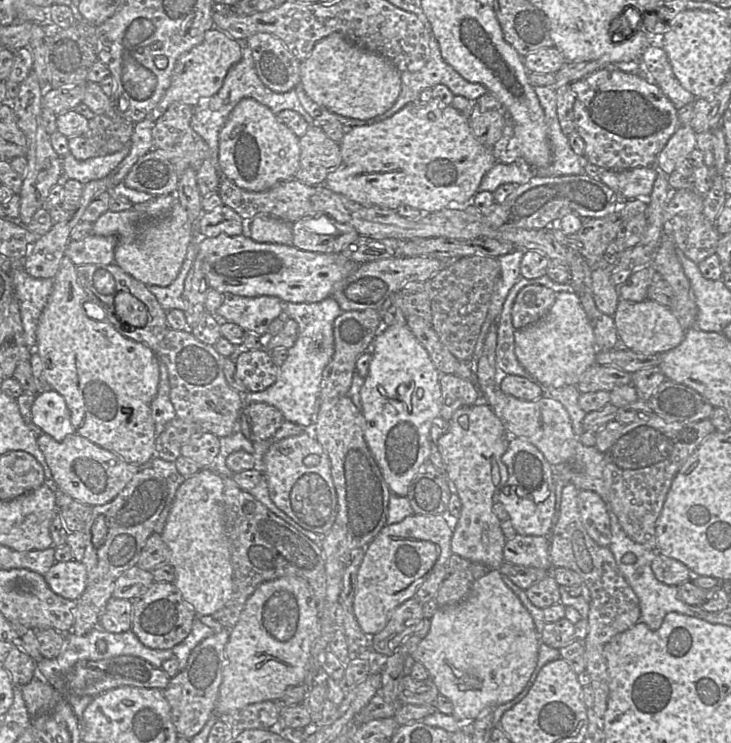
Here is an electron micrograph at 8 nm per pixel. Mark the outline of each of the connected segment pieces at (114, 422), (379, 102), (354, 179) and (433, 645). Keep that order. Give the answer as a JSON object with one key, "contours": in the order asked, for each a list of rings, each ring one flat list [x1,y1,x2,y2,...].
{"contours":[[[64,256,53,278,52,292,36,331,35,349,43,363,43,376,51,390,57,391,65,399,76,434,115,453,127,463,141,466,155,457,157,434,151,403,158,390,160,359,146,344,122,335,106,320,91,317,85,308,88,301,97,303,96,297,89,291,87,294,81,286,77,266]],[[338,32,320,39,299,65,300,84,317,104,350,118,370,119,383,114,397,100,401,75,386,57,372,52]],[[432,97,425,105,415,105,413,102,406,104,402,109,391,117,372,125,354,126,346,128,346,132,340,142,342,161,339,167,329,173,323,181,323,185,329,190,342,194,350,200,364,206,380,207,383,209,396,210,400,205,409,205,418,210,435,212,449,207,450,205,469,205,469,201,479,191,479,185,483,176,496,164,493,148,485,147,473,135,470,120,451,104,444,103,440,98]],[[492,568,487,574,480,577,473,583,470,592,463,600,455,604,440,606,437,609,431,617,431,624,428,633,420,641,411,656,416,662,420,662,425,666,429,672,430,679,436,685,439,694,450,699,453,705,452,715,456,720,476,720,480,715,482,715,482,712,493,711,497,706,515,699,523,691,536,668,540,644,541,634,537,632,531,614,521,603,517,595,505,584,499,570]]]}

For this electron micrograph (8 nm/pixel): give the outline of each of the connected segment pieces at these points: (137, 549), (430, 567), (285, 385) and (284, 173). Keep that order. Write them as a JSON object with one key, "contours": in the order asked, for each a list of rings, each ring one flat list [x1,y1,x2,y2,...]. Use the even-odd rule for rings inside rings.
{"contours":[[[148,467,137,472,126,487,110,502,92,506,91,515,85,523,85,552,82,562,87,570,84,593,76,601,72,632,83,636,96,627,108,601,113,597,118,577,136,566,146,540,154,532,154,526,167,504,169,486,166,477,157,469],[104,515,108,527,106,540,100,547,92,543,92,525,96,518]],[[447,511,443,514,426,516,413,514,395,524,386,524,366,547,357,573,356,590,353,600,353,613,361,630,366,635,379,633,386,626,396,607,415,596,419,586,435,568,445,566,452,555,451,539,453,520]],[[333,297,318,302,294,303,281,301,281,307,289,318,298,324,298,338,288,349,288,356,279,366,277,379,263,391,243,393,243,407,255,402,274,406,286,421,311,429,318,412,318,397,323,370,334,353,333,323,342,313]],[[243,98,232,110,219,133,219,171,222,177,249,191,264,191,275,184,295,179,299,166,299,137,282,123,267,106,252,98]]]}

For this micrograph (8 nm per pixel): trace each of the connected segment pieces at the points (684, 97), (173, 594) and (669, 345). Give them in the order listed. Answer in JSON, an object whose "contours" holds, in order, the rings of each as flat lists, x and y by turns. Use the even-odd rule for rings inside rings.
{"contours":[[[651,41,642,53,640,61,644,75,660,88,676,110,696,100,696,97,684,89,675,78,661,42]],[[154,582,147,590,132,599,133,621,131,630,147,647,156,650,172,649,190,633,197,614,171,582]],[[619,295,613,319,619,337,619,344,614,350,630,349,647,355,665,353,677,347,686,334,669,307,649,299,642,302,630,302]]]}

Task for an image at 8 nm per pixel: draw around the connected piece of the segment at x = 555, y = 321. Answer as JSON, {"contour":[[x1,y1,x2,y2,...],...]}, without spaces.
{"contour":[[559,292,548,312,537,322,515,330,515,355,542,387,577,385,581,375,595,364,596,342,587,314,575,292]]}

